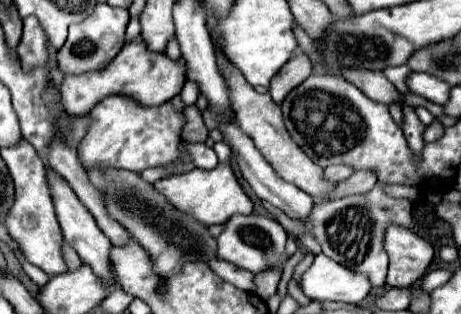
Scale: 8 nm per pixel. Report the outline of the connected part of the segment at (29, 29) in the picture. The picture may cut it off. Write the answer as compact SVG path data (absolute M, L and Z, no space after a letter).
M36 17L24 19L24 33L22 33L22 39L16 47L16 53L22 59L22 67L26 71L46 65L46 61L48 61L48 41L46 41L46 33L40 27Z

